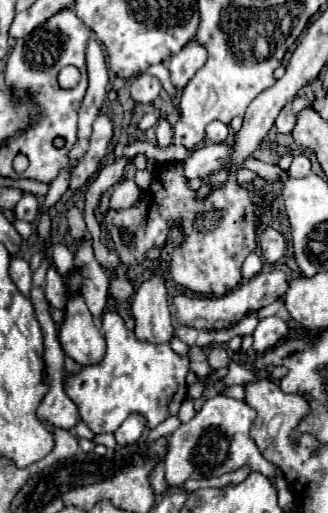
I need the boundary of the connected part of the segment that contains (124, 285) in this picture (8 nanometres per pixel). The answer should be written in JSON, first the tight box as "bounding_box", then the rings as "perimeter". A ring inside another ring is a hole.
{"bounding_box":[110,279,132,299],"perimeter":[[[112,279],[112,283],[110,283],[110,295],[114,299],[128,299],[132,295],[132,283],[130,283],[130,279]]]}

